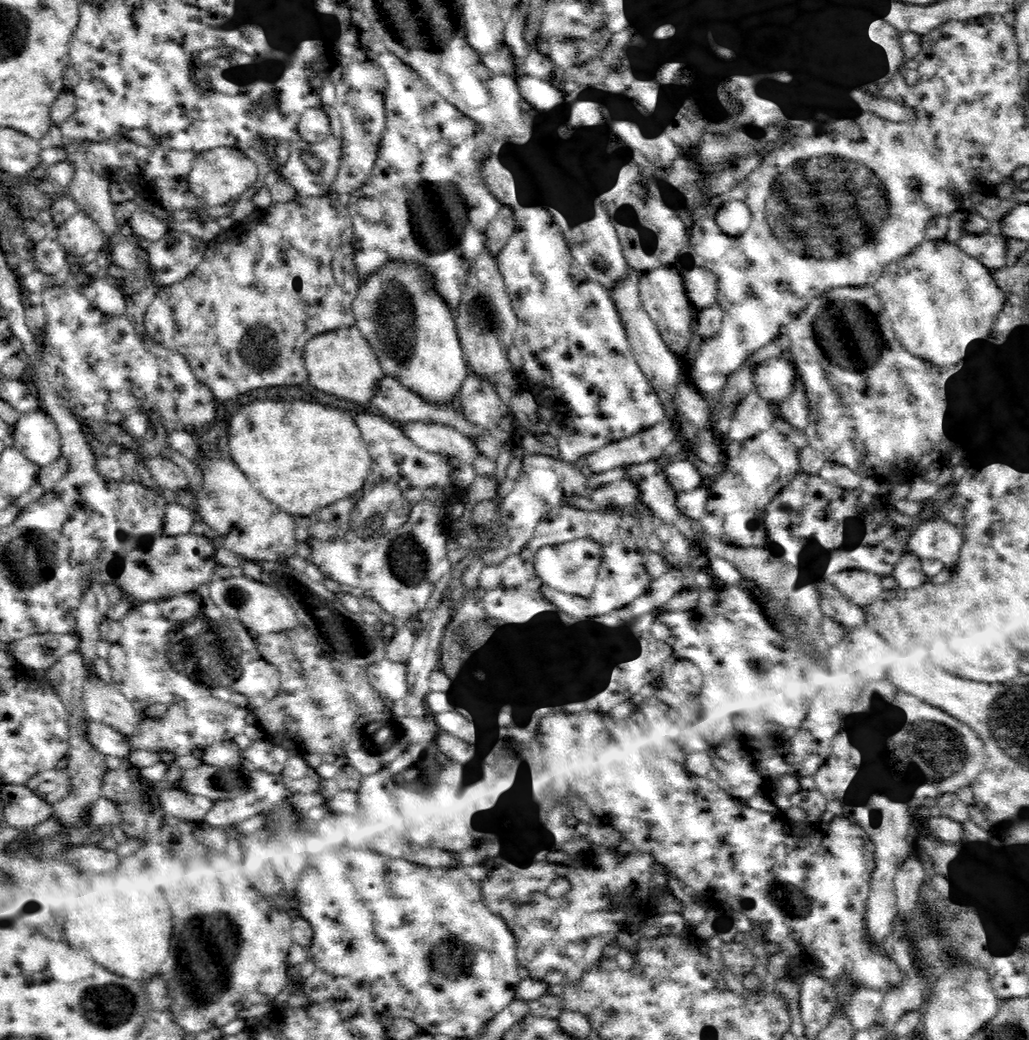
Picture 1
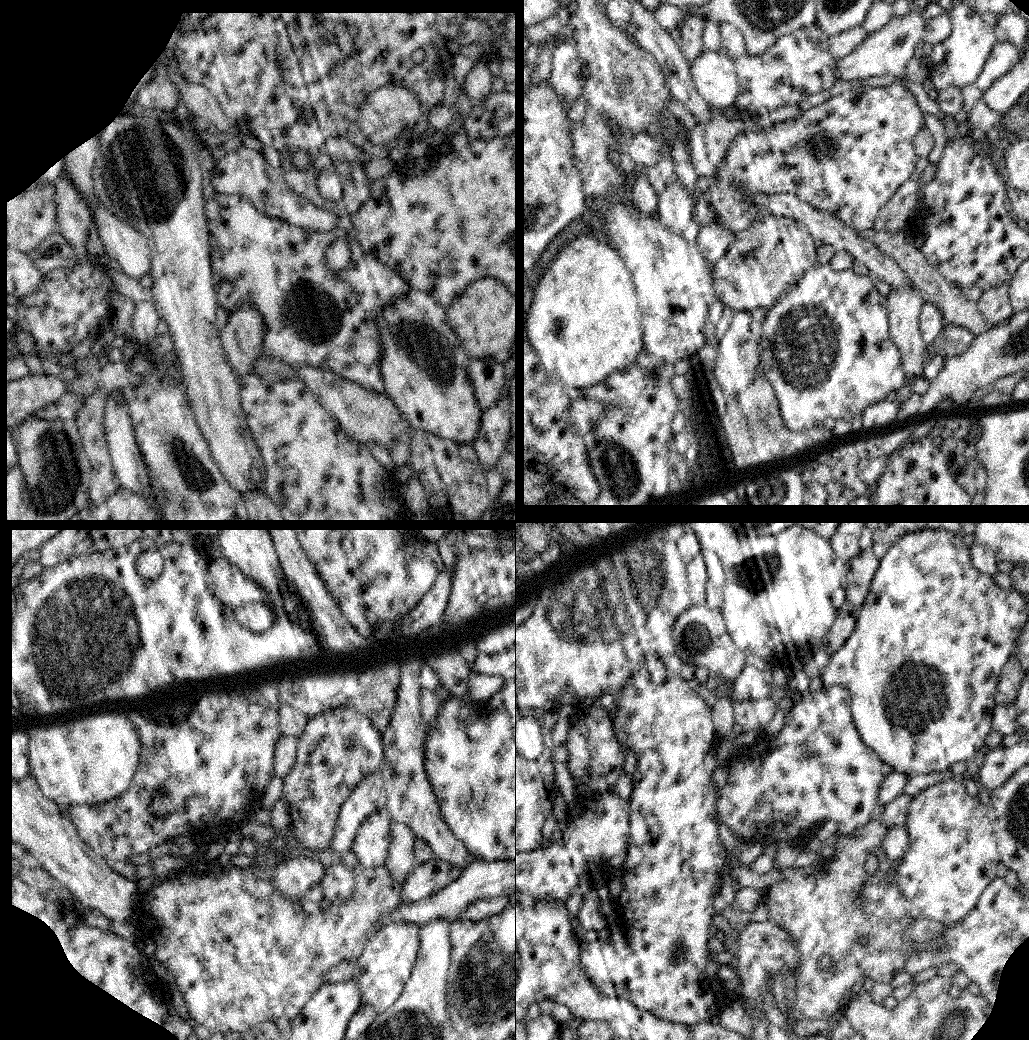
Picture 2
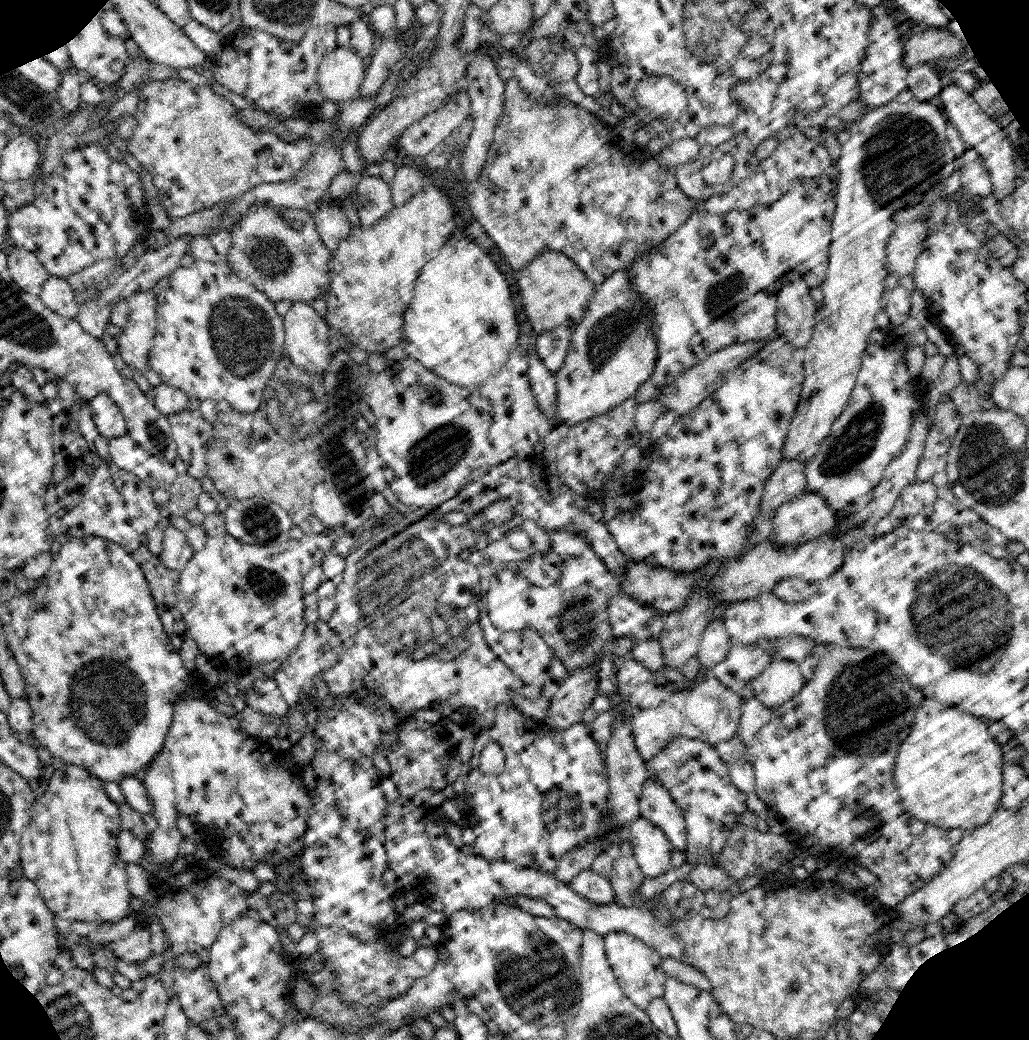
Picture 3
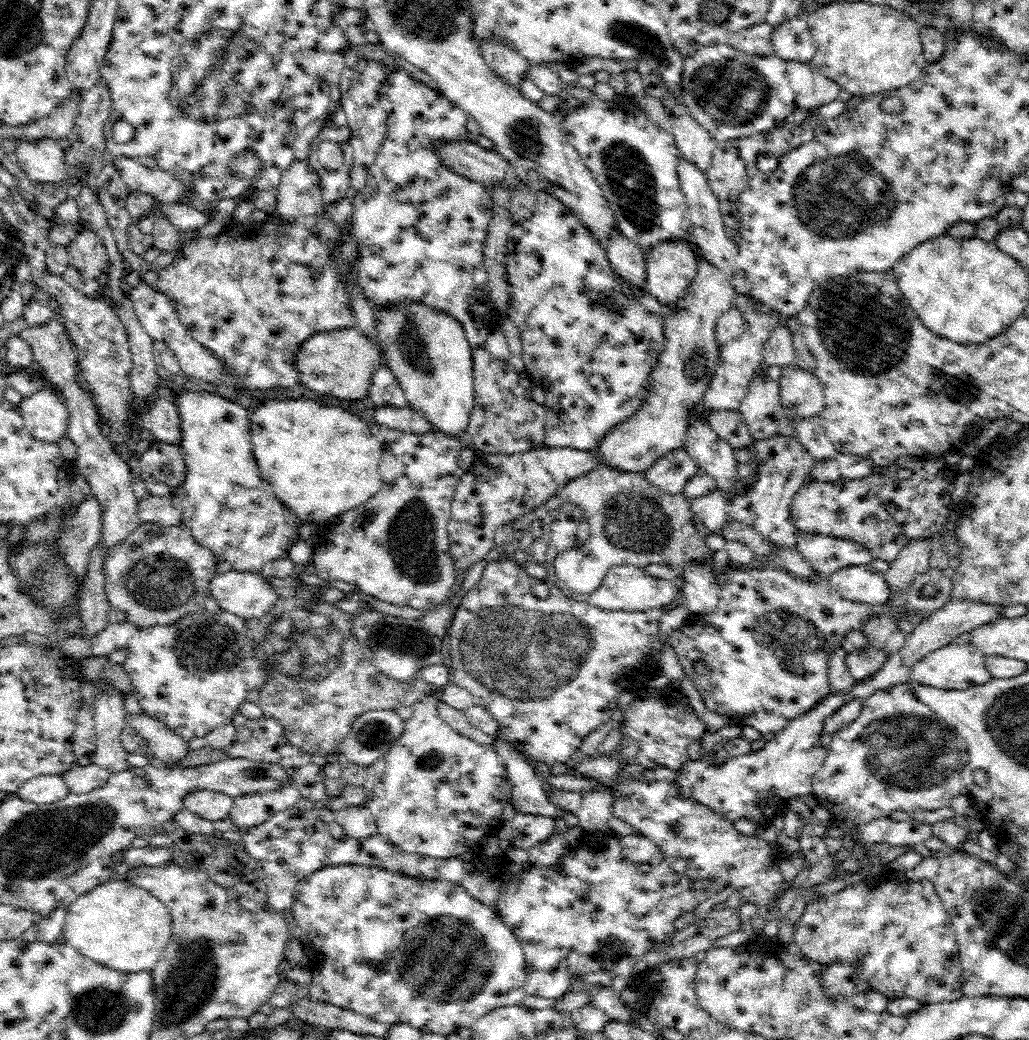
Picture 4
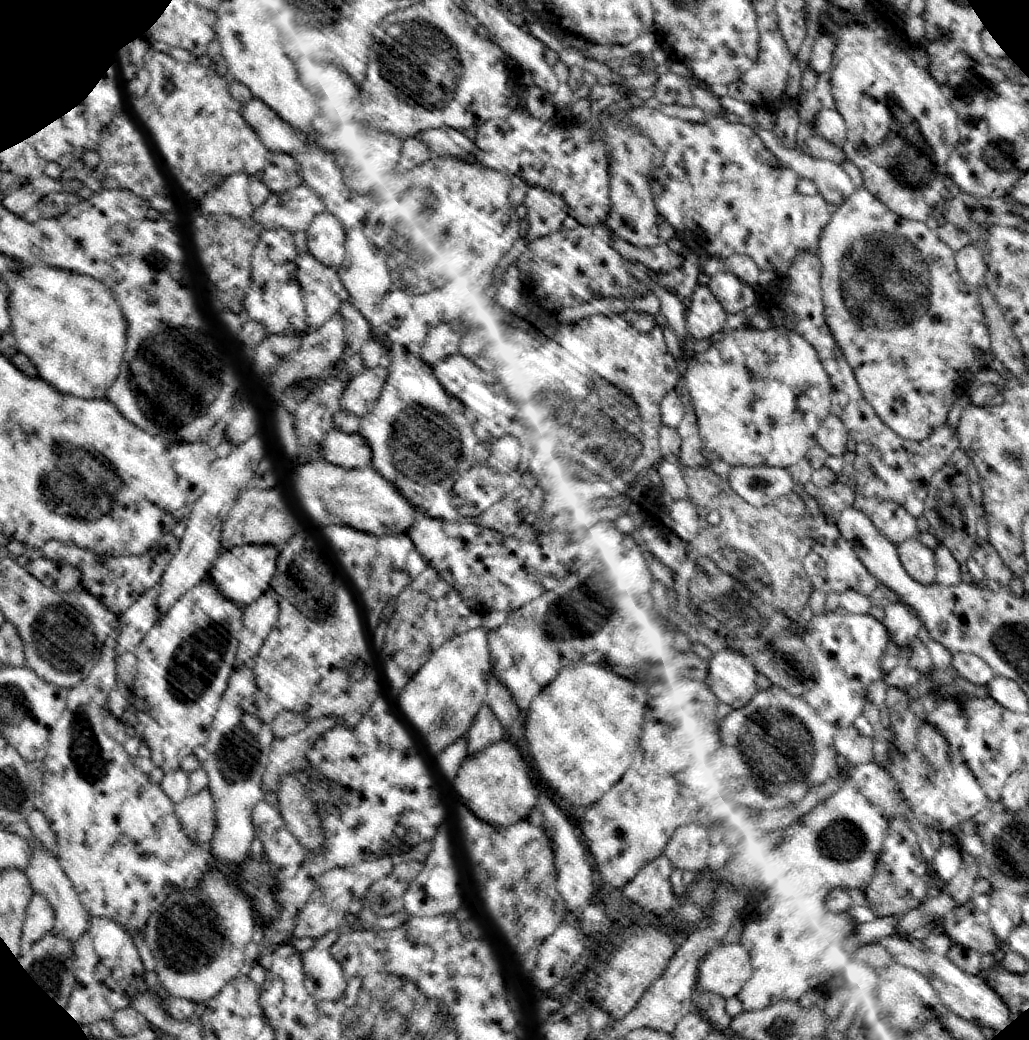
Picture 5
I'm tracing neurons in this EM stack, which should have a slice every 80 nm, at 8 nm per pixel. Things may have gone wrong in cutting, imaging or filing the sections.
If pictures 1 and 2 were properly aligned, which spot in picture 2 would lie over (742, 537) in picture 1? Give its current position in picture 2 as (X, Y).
(390, 702)

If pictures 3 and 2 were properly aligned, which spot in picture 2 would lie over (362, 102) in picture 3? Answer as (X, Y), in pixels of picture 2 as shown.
(688, 101)

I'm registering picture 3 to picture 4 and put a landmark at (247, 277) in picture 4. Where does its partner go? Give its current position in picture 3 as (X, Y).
(572, 163)

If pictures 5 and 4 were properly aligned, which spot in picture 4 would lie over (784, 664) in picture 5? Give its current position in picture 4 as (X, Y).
(216, 639)

